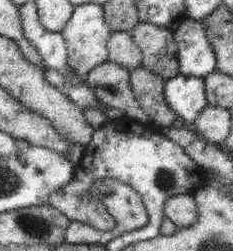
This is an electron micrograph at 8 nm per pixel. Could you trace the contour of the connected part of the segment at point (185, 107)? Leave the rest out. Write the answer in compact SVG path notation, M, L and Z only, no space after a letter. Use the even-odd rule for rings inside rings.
M178 74L166 79L163 97L169 109L189 126L198 113L207 105L203 79Z

